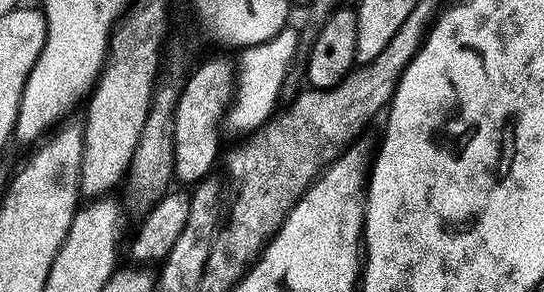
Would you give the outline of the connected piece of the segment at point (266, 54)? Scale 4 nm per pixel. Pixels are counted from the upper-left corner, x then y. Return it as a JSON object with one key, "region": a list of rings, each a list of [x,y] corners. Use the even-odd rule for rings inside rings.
{"region":[[[288,24],[276,32],[272,40],[245,47],[239,54],[242,55],[236,58],[234,101],[226,112],[224,126],[227,131],[235,130],[238,136],[246,136],[261,128],[279,109],[278,97],[282,94],[286,73],[298,54],[298,34],[293,30],[293,25]]]}

